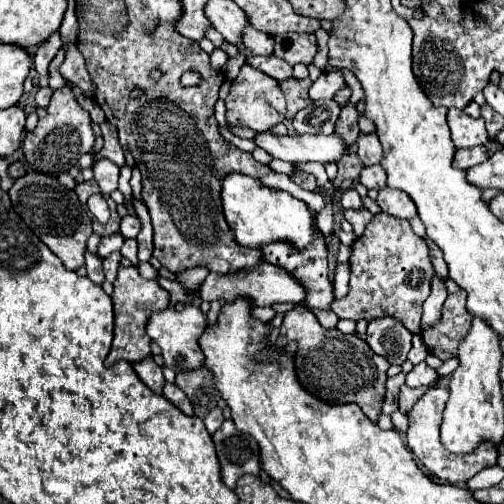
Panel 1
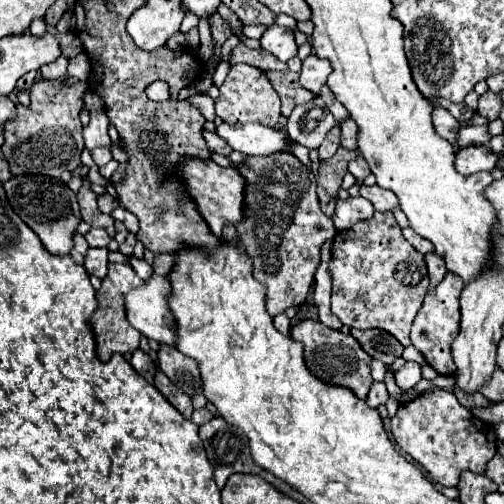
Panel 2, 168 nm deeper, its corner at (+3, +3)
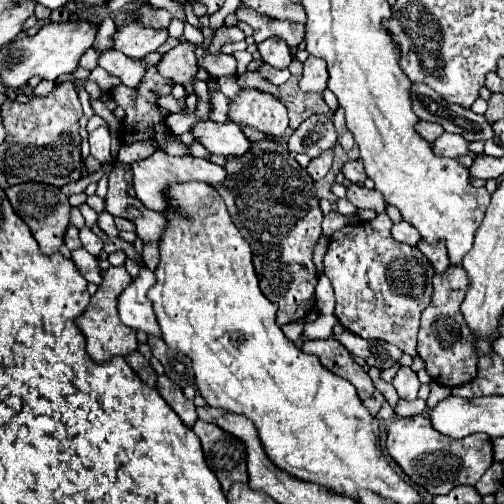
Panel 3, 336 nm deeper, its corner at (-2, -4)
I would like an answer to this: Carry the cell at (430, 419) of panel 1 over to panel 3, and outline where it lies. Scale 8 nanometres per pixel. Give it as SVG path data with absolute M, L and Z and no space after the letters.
M427 416L395 418L387 430L387 452L407 472L407 476L431 494L447 494L457 484L475 486L485 470L493 464L493 444L485 434L449 438L437 432Z

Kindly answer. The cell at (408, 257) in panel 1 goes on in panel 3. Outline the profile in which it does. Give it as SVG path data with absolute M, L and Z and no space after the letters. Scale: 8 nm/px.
M379 214L371 222L359 222L359 224L349 224L347 228L341 228L335 236L331 236L329 250L323 260L325 264L323 272L333 284L335 300L337 300L335 314L339 322L343 324L343 328L363 338L391 342L405 354L415 356L419 318L421 318L421 312L431 304L431 294L433 294L431 278L435 276L435 270L431 268L431 262L417 248L393 240L391 226L393 222L389 220L389 216Z

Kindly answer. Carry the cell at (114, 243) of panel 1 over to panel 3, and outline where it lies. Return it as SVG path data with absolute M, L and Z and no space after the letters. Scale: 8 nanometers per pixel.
M81 228L81 230L79 230L79 238L81 238L81 242L83 242L83 248L89 250L91 254L99 256L99 254L103 252L103 240L101 240L97 234L93 234L91 228Z

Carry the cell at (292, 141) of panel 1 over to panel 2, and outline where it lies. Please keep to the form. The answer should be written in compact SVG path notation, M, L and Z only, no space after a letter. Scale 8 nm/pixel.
M220 123L214 133L220 139L224 139L234 151L240 151L244 155L272 155L288 149L288 137L284 131L270 129L258 123L246 125Z

